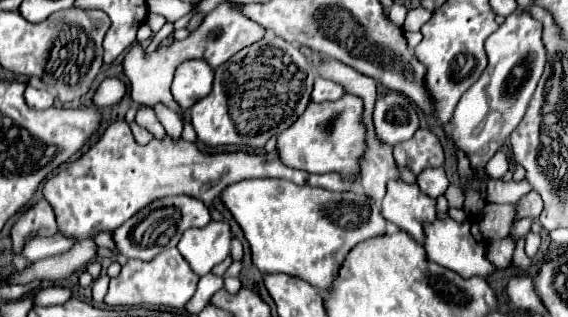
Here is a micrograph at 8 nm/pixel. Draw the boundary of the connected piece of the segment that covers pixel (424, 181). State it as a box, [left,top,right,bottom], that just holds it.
[417,168,449,198]

